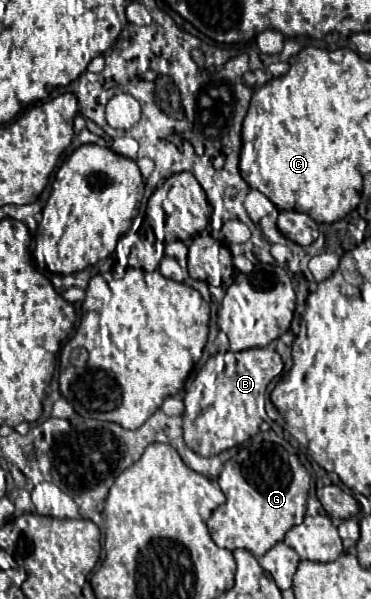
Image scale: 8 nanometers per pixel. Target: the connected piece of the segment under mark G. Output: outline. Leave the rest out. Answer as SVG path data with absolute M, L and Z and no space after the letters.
M268 441L244 445L236 457L224 463L218 483L226 495L226 503L212 513L206 525L214 543L228 551L248 549L256 557L262 557L284 539L290 527L300 525L306 515L310 475L300 459L280 445Z

